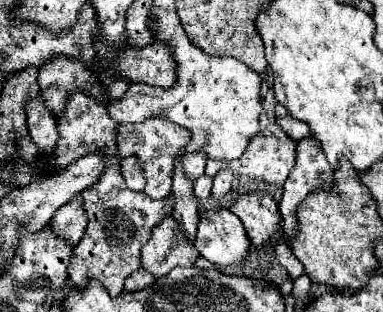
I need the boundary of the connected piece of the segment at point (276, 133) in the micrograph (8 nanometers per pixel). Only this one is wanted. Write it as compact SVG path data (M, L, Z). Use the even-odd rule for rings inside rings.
M271 123L267 129L259 131L257 135L251 137L245 153L235 159L235 161L215 161L215 159L207 159L207 167L205 167L205 175L207 177L215 177L217 171L221 169L229 169L233 171L233 175L243 175L243 177L251 177L251 179L259 179L263 183L269 185L283 185L291 173L291 169L295 167L295 157L297 157L297 141L293 141L277 123Z

